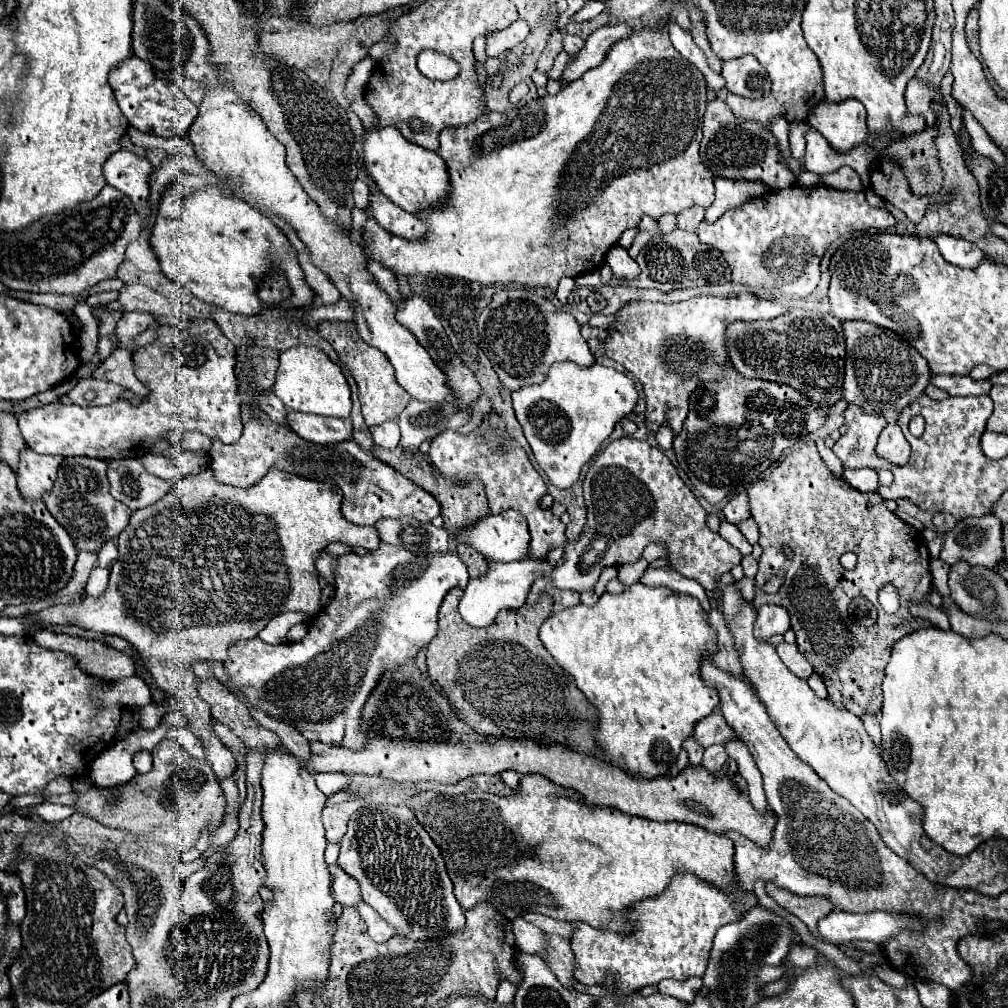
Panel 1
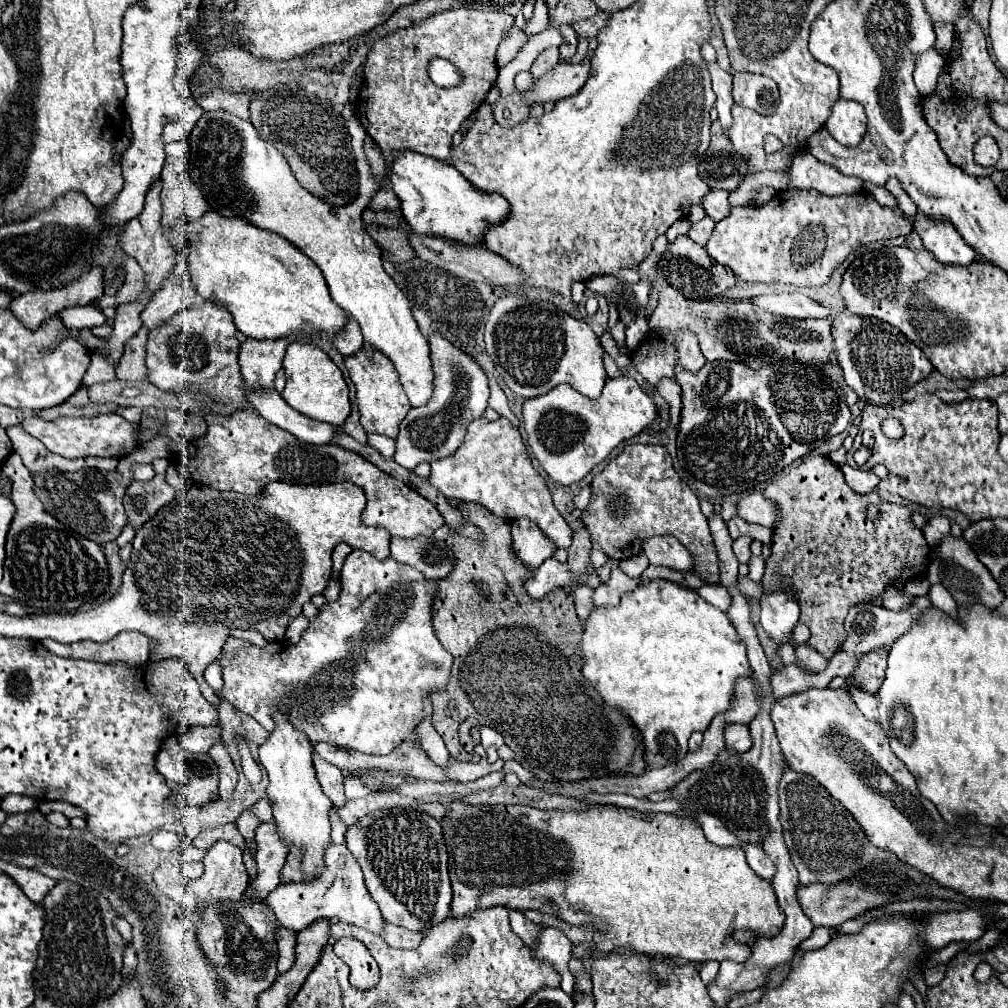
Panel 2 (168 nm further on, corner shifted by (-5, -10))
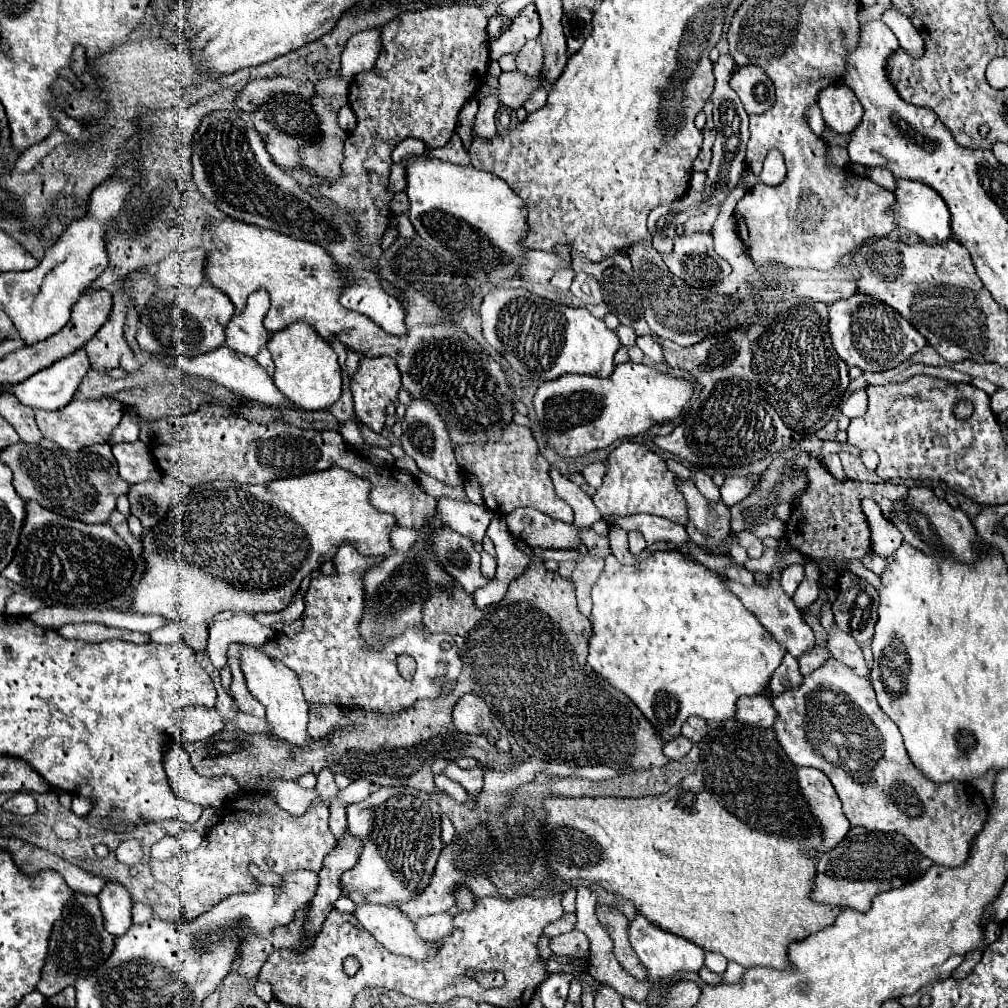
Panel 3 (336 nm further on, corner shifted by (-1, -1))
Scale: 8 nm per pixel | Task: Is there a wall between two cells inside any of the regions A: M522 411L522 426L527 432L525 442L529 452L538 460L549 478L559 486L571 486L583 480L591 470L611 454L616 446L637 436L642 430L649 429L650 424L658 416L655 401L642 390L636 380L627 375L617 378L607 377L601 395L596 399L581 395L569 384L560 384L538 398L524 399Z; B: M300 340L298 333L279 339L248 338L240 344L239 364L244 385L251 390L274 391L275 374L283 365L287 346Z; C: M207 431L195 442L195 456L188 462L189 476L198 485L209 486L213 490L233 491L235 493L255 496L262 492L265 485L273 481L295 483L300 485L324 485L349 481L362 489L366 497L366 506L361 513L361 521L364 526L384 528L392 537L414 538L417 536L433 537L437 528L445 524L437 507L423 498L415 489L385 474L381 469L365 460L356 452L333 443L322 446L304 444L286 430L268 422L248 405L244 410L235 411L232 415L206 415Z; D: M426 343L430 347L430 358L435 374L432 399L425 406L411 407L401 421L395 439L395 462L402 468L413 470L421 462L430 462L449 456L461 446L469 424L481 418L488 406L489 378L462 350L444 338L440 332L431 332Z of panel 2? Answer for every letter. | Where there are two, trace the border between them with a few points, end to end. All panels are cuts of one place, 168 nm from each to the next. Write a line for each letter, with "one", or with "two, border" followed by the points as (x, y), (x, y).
A: one
B: one
C: one
D: one

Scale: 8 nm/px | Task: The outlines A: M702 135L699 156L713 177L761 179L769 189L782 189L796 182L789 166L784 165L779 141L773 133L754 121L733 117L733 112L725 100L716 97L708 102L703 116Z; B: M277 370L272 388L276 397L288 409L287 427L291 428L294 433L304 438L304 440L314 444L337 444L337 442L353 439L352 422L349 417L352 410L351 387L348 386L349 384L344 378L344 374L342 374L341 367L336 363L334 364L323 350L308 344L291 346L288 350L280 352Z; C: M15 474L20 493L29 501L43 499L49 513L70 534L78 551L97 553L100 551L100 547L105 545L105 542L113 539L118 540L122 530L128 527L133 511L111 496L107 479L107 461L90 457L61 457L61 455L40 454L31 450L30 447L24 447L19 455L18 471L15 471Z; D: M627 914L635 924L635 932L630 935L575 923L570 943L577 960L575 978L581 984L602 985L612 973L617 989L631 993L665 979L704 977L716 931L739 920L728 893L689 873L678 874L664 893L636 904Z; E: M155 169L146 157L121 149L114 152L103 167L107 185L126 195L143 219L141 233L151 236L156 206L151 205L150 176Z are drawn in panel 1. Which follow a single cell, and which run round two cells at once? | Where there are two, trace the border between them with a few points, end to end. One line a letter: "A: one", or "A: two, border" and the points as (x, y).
A: one
B: two, border (288, 409), (318, 413), (324, 416), (348, 417)
C: two, border (65, 457), (58, 467), (51, 488), (43, 498)
D: one
E: one

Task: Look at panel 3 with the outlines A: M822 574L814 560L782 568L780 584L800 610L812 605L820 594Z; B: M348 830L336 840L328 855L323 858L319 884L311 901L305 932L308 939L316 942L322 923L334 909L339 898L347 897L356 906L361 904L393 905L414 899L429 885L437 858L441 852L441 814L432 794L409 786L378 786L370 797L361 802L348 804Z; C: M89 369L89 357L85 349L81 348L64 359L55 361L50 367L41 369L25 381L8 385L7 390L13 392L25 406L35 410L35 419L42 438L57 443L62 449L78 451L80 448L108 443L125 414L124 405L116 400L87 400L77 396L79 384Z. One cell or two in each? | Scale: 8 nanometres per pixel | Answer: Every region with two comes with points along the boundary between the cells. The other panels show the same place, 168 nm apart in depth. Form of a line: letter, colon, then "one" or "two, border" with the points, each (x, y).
A: two, border (804, 564), (804, 575), (792, 595)
B: two, border (347, 830), (361, 840), (361, 851), (354, 864), (340, 876), (339, 887), (341, 895)
C: two, border (77, 396), (59, 409), (35, 410)

